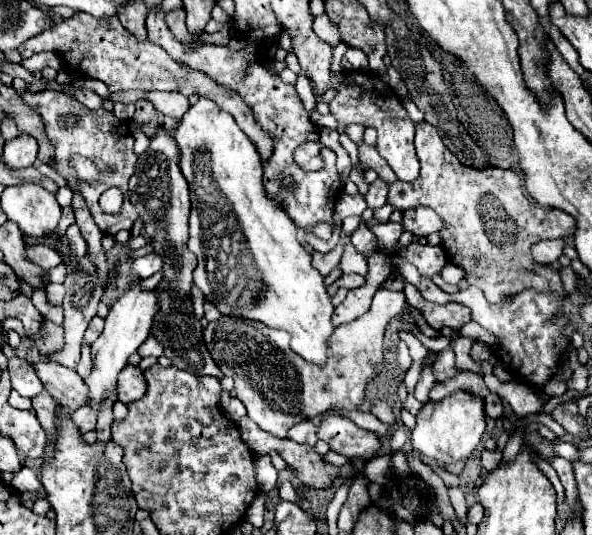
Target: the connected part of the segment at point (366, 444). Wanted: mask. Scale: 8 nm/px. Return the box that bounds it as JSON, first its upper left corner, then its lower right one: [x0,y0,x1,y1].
[317,416,381,458]

